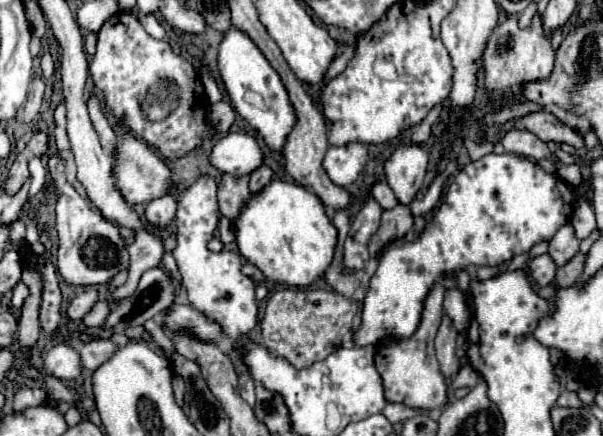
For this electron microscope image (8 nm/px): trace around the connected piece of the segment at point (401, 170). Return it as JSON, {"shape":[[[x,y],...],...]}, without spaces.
{"shape":[[[418,145],[398,147],[384,165],[388,185],[396,193],[398,203],[410,205],[420,191],[428,167],[428,153]]]}

